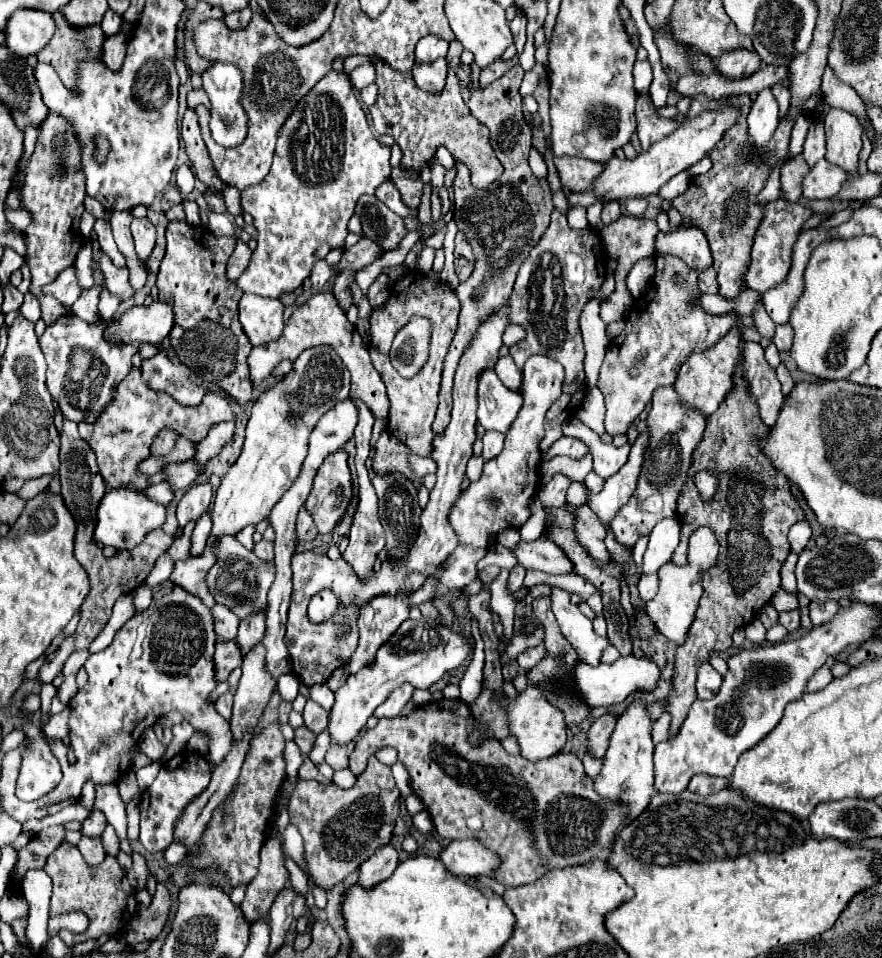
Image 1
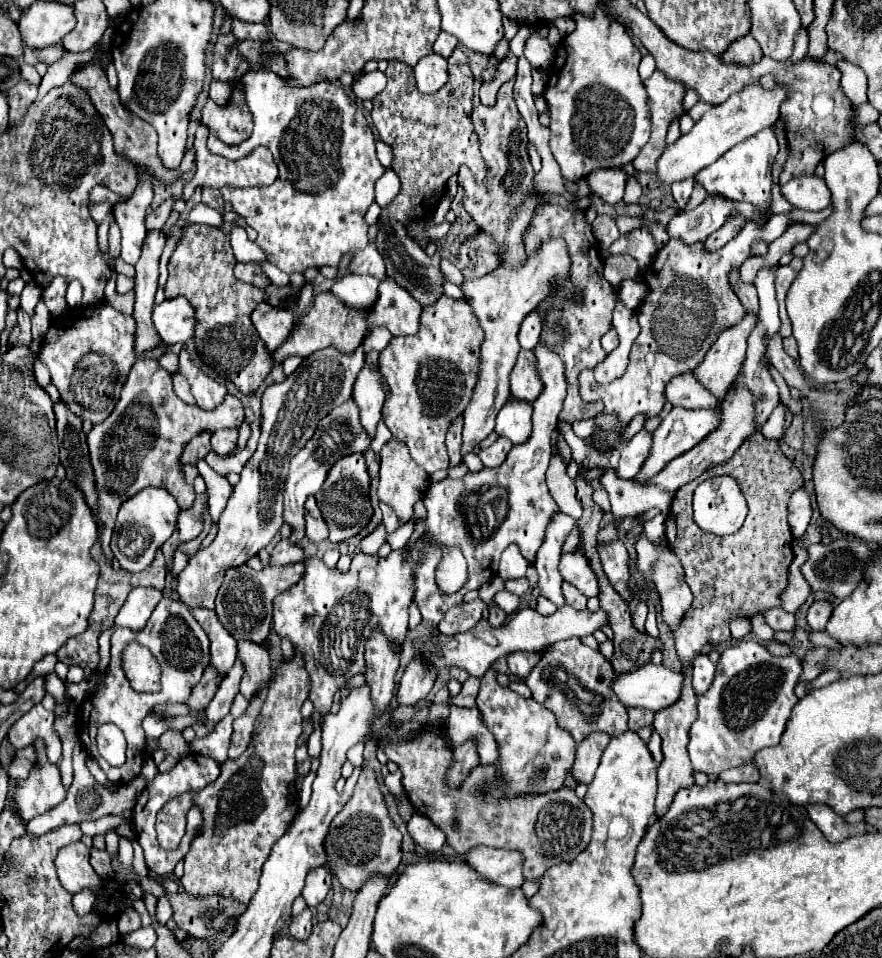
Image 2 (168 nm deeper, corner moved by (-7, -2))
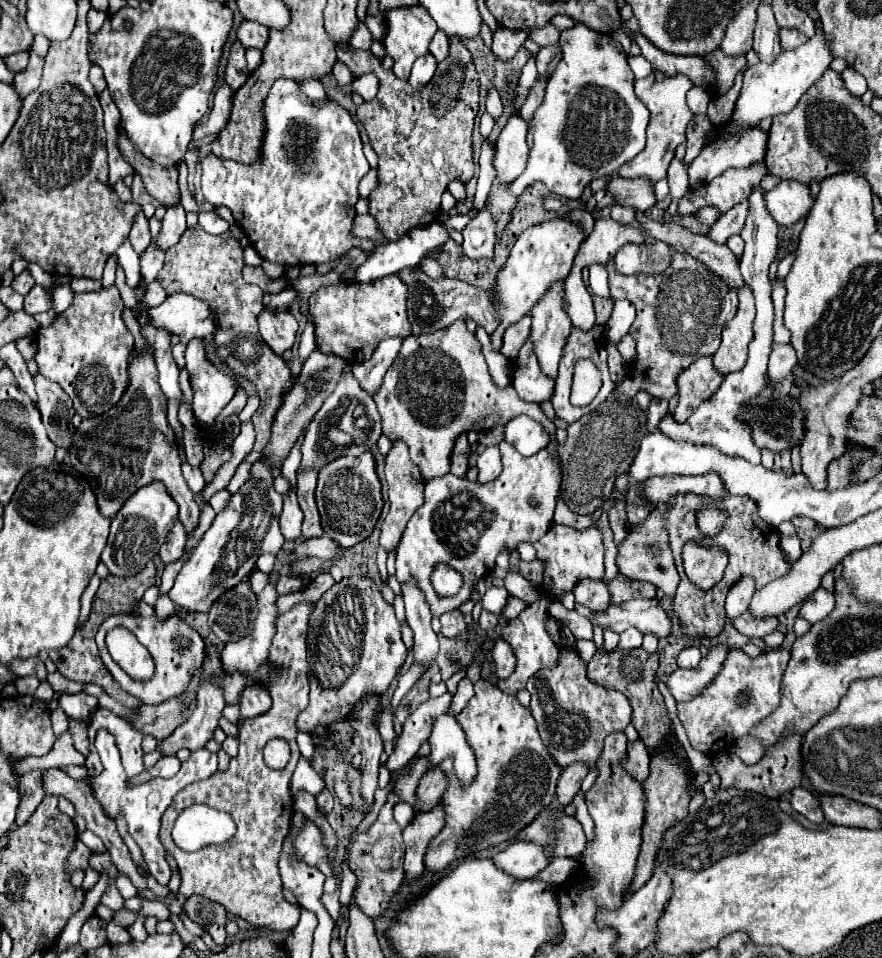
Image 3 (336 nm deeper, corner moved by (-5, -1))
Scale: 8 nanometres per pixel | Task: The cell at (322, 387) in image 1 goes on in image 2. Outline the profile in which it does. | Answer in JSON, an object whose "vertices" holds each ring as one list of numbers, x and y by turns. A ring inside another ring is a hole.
{"vertices":[[324,348,324,350,318,350,318,352,310,354,308,358,304,358,302,364,298,366,298,370,292,372,284,382,272,384,264,390,264,394,262,394,262,436,258,442,258,450,246,462,242,474,240,474,240,482,234,486,234,490,228,498,228,504,218,522,218,534,216,534,214,542,208,548,198,550,190,558,188,566,178,574,176,592,184,604,188,604,190,608,200,606,200,608,212,610,216,592,224,580,224,572,230,566,244,564,250,556,258,554,258,550,268,546,268,542,274,538,274,534,280,530,280,526,284,522,282,520,282,494,284,494,284,478,288,476,290,458,296,456,306,446,308,438,312,438,312,434,316,432,320,418,324,418,324,414,328,414,328,410,332,410,332,406,340,406,340,404,348,402,348,398,352,396,354,380,362,368,364,368,364,350,362,348,358,348,354,354,342,354,334,348]]}

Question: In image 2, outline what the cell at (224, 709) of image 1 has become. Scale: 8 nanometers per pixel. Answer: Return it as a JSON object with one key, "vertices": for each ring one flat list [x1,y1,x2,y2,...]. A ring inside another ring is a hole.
{"vertices":[[228,714,224,720,220,720,216,724,216,728,212,730,212,734,208,734,208,738,196,738,194,742,190,742,190,752,210,756,210,758,218,760,220,764,226,762,228,744,230,744,230,736,232,736,232,722,234,722,234,716]]}

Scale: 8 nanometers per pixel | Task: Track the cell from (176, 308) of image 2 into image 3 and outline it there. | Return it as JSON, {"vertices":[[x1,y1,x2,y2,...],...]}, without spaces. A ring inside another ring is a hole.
{"vertices":[[186,293,168,295,162,305,152,307,148,311,148,319,156,327,164,327,164,329,172,331,174,335,180,335,182,343,188,343,194,337,204,339,204,337,208,337,208,335,212,335,216,331,216,311,210,305,206,305,206,301,196,299,192,295,186,295]]}

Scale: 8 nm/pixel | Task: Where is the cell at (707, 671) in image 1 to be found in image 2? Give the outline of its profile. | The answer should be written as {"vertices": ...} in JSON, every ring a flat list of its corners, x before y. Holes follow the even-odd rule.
{"vertices":[[706,654,696,656,692,666,694,666,692,686,694,686,696,694,704,694,708,690,708,686,712,686,712,678,716,674,716,666,710,662,710,658]]}

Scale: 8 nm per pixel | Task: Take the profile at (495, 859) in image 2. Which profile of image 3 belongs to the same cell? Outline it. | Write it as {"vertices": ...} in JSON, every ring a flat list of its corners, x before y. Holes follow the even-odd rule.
{"vertices":[[532,841,512,843,508,849,494,855,492,859,500,869,518,879,534,879,552,861,550,857,546,857,546,851,542,851,542,845]]}

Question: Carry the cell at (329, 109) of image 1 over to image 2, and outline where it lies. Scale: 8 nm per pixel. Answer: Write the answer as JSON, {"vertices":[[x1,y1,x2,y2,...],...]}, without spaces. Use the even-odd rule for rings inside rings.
{"vertices":[[250,70,250,72,242,74,240,78,232,80,232,82,230,82,230,88,232,88,232,90,238,90,238,88,244,90,244,98,246,98,248,108,250,108,252,118,254,118,254,132,252,132,252,136,250,136,248,140,244,140,240,146,224,146,224,142,220,142,220,138,216,138,216,134,210,134,210,138,208,138,208,150,214,152,214,154,220,154,220,156,224,156,224,158,244,158,244,156,246,156,246,142,260,142,262,146,266,146,266,148,272,150,274,160,276,160,276,164,278,164,278,172,280,172,278,178,276,178,276,182,274,182,272,186,266,186,266,188,222,188,222,190,220,190,222,196,224,196,224,200,232,202,232,208,234,208,240,216,244,216,244,220,246,220,248,226,252,226,252,228,258,232,256,244,264,250,268,262,272,262,276,268,280,268,282,272,286,272,286,274,292,276,292,274,304,274,308,268,338,266,340,260,342,260,346,254,350,254,352,260,350,260,350,264,348,264,348,272,354,272,354,274,372,274,372,276,378,278,378,280,388,278,384,260,382,260,382,256,378,254,376,244,370,242,368,236,366,236,368,226,366,226,366,222,364,222,364,214,366,214,368,206,374,202,374,184,376,184,376,180,386,172,386,168,384,168,384,166,378,162,378,158,376,158,376,138,374,138,374,134,372,134,372,128,368,126,368,120,366,120,362,108,344,92,342,84,338,84,338,82,328,82,328,80,326,80,326,82,320,82,320,84,314,84,314,86,308,86,308,88,292,90,292,88,288,88,288,86,282,82,282,78,278,78,274,72,254,72,254,70]]}

